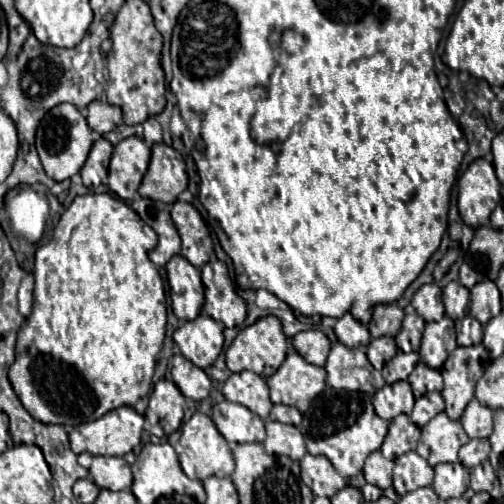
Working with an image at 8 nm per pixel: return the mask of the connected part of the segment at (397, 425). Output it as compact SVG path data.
M400 415L390 421L388 435L380 447L386 459L396 459L406 451L415 450L421 436L421 428L416 426L409 417Z

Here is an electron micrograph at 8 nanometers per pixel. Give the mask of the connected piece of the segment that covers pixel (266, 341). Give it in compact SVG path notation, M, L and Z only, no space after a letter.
M266 315L266 317L258 319L256 323L248 325L246 329L242 329L236 335L236 339L232 341L232 345L226 349L226 367L232 373L248 369L248 371L254 371L256 375L268 379L282 365L282 361L286 359L286 351L288 351L288 339L282 333L280 319L274 317L274 315Z

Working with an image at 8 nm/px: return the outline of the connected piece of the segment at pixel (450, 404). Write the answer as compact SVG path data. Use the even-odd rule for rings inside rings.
M456 347L444 367L442 367L442 377L444 377L444 389L442 397L446 401L446 415L450 419L460 419L466 405L474 397L474 387L478 379L484 375L482 367L482 355L484 349L480 347Z

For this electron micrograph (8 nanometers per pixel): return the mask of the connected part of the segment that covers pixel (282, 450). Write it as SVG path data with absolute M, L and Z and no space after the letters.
M268 421L264 449L270 455L286 455L286 457L298 461L306 453L306 443L304 443L302 433L294 425Z

